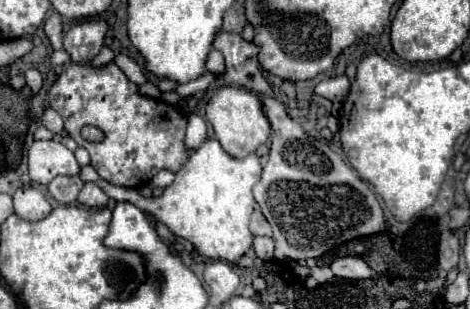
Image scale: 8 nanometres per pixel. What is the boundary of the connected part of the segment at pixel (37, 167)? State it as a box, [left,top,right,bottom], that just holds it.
[29,141,79,185]

